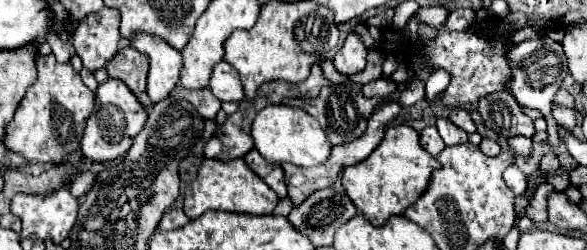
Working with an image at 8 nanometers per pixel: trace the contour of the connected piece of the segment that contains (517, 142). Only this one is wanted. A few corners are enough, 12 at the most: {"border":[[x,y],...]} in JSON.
{"border":[[509,138],[509,146],[515,154],[531,154],[531,138]]}

